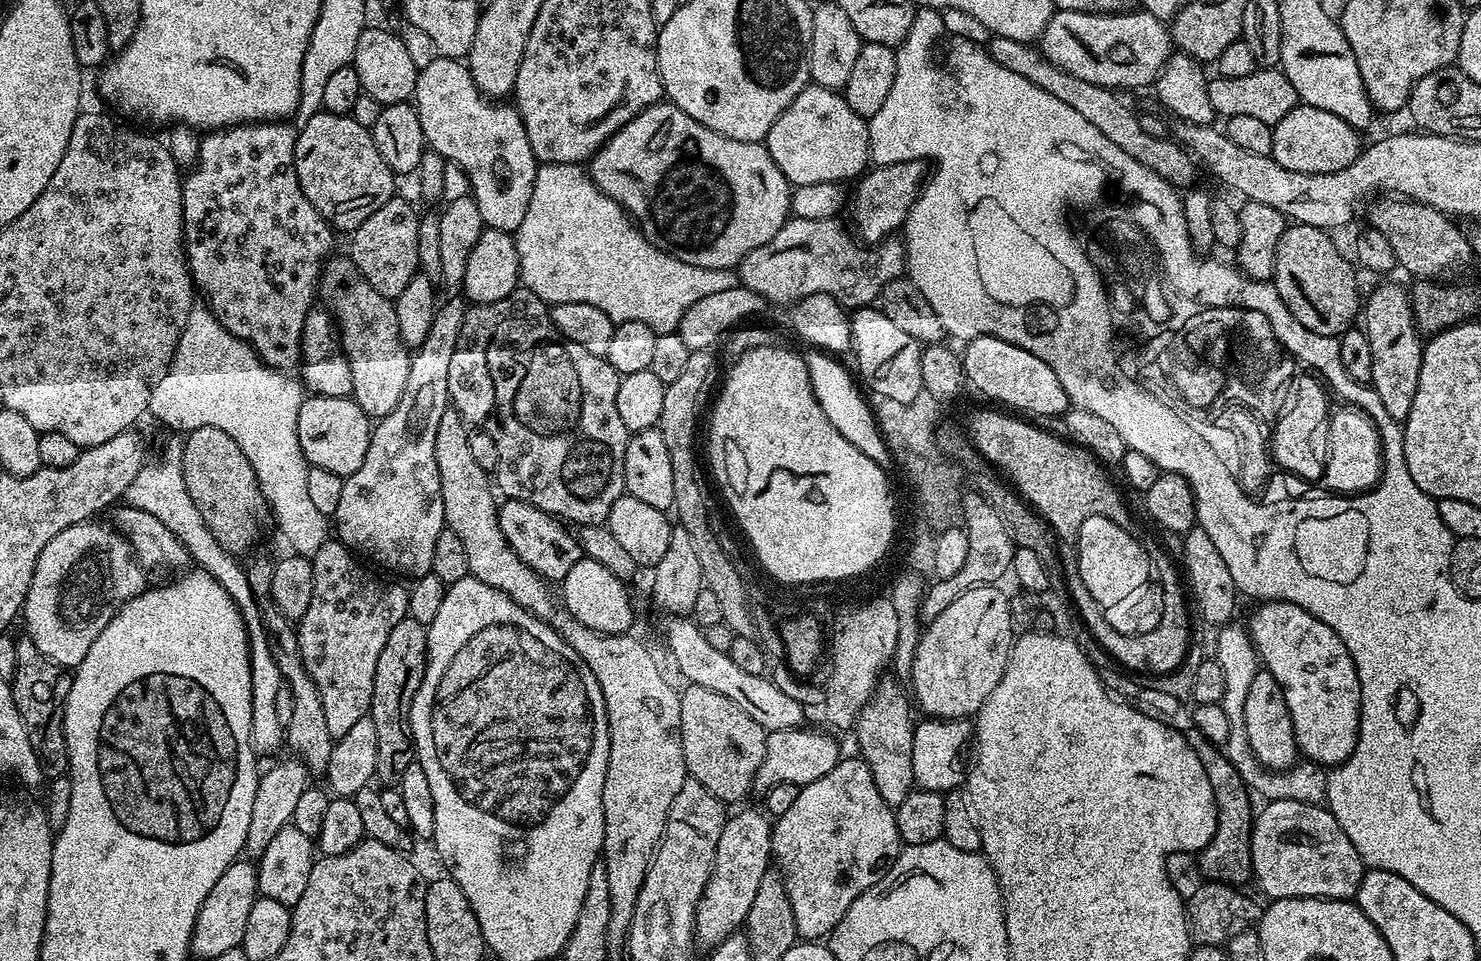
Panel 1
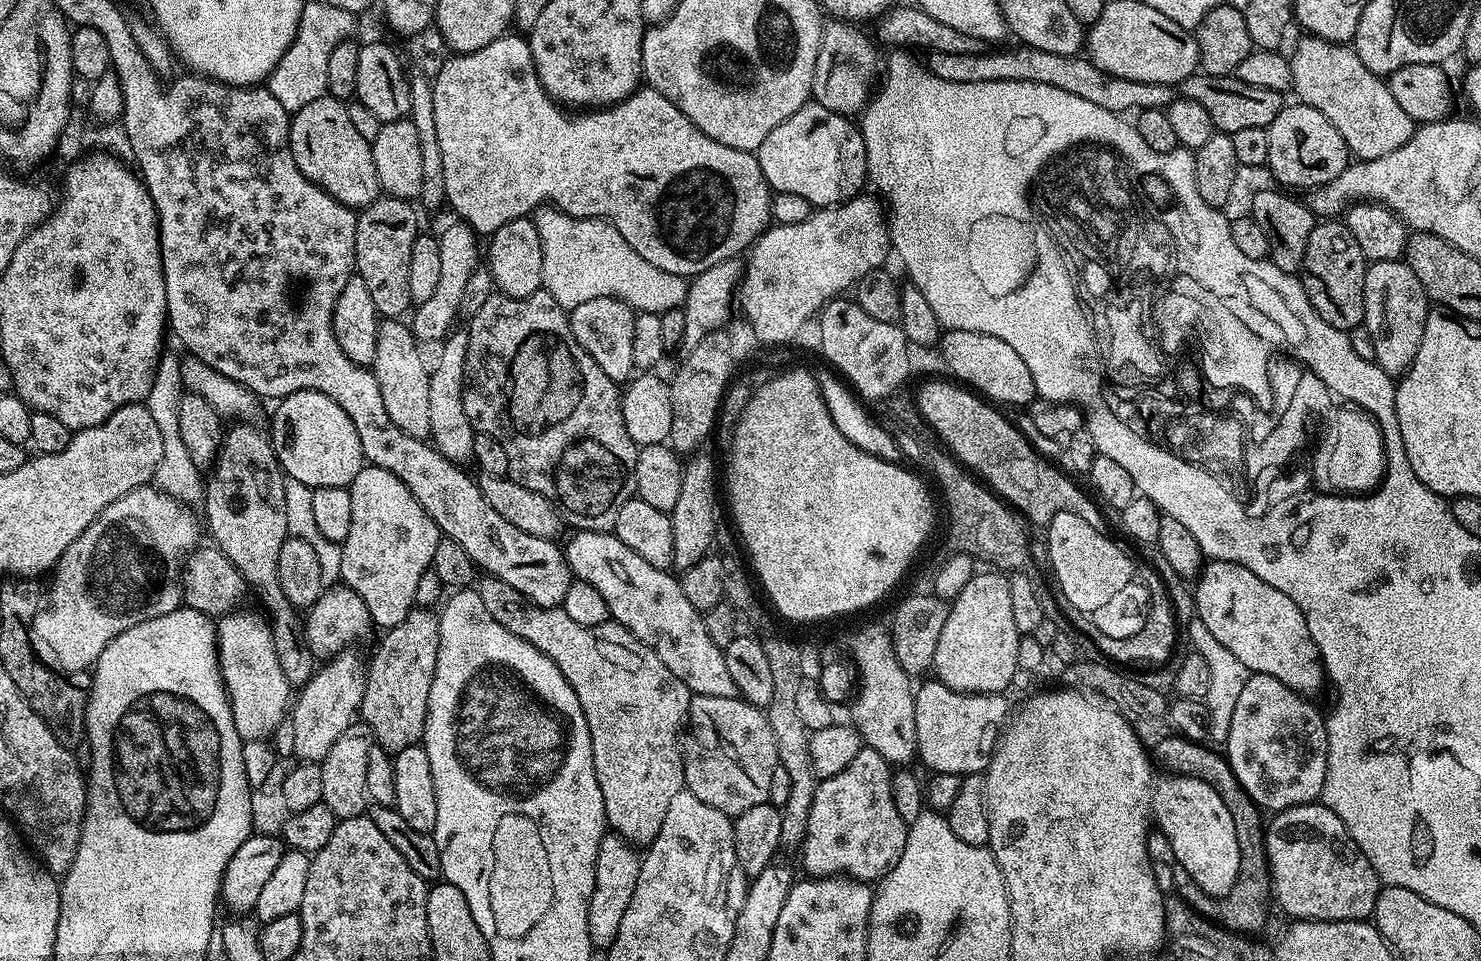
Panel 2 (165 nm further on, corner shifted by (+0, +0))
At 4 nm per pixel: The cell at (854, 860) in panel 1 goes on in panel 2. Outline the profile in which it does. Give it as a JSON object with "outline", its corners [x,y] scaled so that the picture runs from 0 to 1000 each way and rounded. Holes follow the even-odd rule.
{"outline":[[[583,776],[581,777],[579,789],[577,789],[577,793],[574,793],[574,797],[569,801],[569,805],[563,805],[552,815],[542,877],[543,903],[546,906],[544,908],[546,913],[571,911],[576,916],[584,918],[594,918],[597,915],[600,903],[609,889],[613,871],[613,858],[609,855],[609,850],[604,839],[602,804],[603,800],[596,789],[596,785],[593,785],[593,780]]]}

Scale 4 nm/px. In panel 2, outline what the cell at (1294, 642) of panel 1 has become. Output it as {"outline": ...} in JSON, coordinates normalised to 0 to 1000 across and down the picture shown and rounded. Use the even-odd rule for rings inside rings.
{"outline":[[[816,583],[810,592],[810,599],[806,605],[806,619],[808,621],[808,641],[814,647],[814,656],[831,676],[831,681],[834,681],[839,693],[843,695],[843,700],[849,703],[857,703],[863,706],[871,718],[878,721],[884,726],[888,725],[888,720],[891,720],[895,716],[895,700],[894,691],[891,687],[891,677],[885,664],[885,655],[882,651],[882,643],[879,635],[866,614],[860,614],[858,606],[852,606],[847,593],[841,593],[841,589],[836,589],[836,585],[828,585],[827,583]]]}

